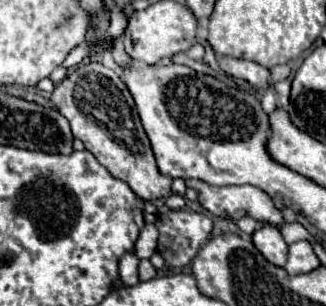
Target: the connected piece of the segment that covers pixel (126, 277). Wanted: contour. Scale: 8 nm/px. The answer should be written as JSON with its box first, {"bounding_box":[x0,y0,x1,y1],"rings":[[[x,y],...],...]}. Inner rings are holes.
{"bounding_box":[118,252,140,286],"rings":[[[128,252],[122,256],[120,264],[118,264],[118,270],[120,270],[120,280],[124,286],[134,286],[140,282],[138,278],[138,258],[134,252]]]}

